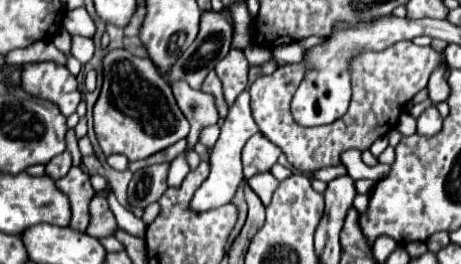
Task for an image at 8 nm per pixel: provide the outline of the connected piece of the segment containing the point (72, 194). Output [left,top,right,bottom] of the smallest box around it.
[57,166,95,232]

